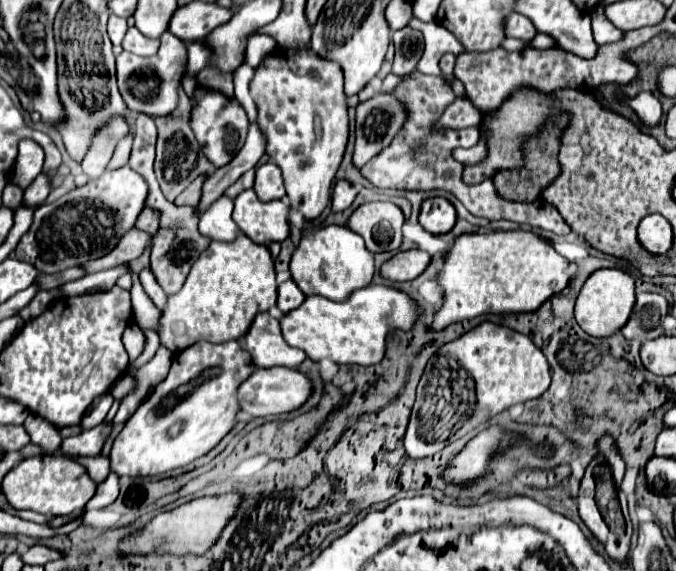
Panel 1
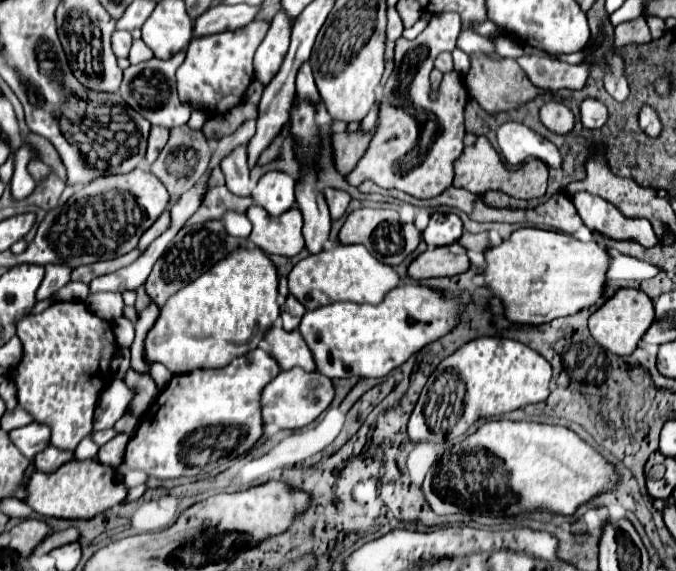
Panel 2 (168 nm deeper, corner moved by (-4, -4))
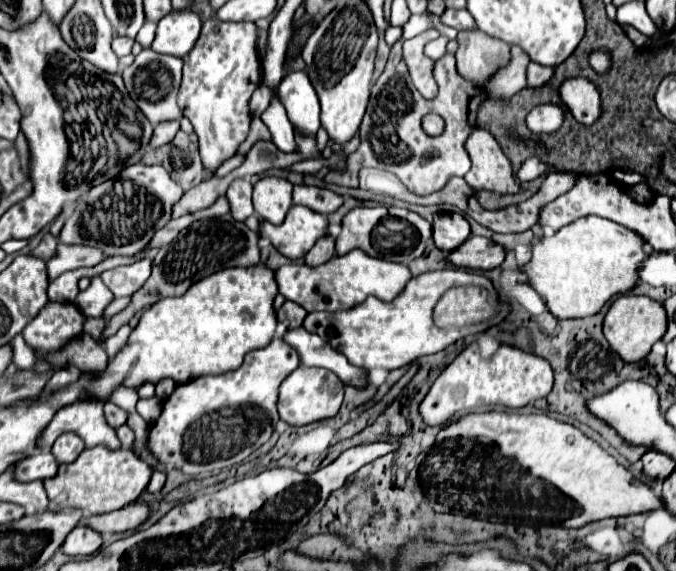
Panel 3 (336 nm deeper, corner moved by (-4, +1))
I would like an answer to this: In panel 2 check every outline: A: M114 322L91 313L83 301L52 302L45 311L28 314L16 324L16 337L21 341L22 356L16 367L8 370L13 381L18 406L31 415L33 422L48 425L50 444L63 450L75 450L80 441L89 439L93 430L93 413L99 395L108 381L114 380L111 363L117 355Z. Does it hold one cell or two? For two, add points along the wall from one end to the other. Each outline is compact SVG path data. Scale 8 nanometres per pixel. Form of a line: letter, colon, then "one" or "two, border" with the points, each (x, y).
A: one

